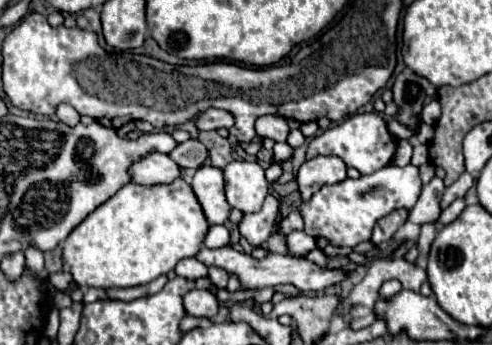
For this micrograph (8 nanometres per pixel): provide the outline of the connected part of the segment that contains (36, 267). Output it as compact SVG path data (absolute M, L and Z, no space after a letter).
M29 245L29 247L25 249L25 259L27 259L27 267L29 267L33 273L41 273L41 271L43 271L43 253L41 253L37 247Z

